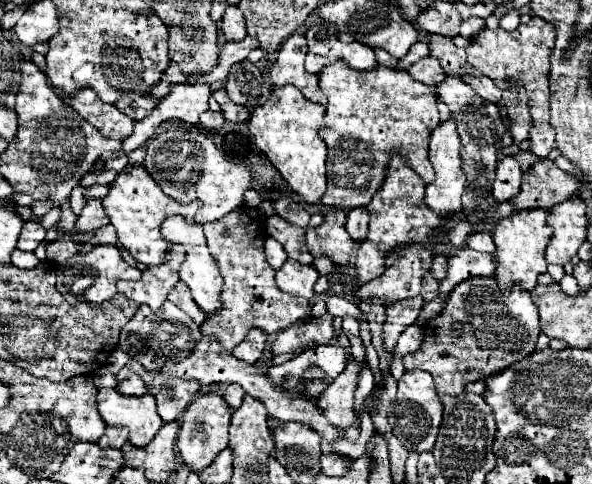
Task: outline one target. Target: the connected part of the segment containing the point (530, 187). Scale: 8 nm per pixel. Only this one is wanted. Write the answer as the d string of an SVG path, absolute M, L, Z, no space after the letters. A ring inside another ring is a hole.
M541 160L523 172L521 190L509 204L515 210L553 208L571 196L575 196L575 180L571 180L571 174L559 170L551 160Z

